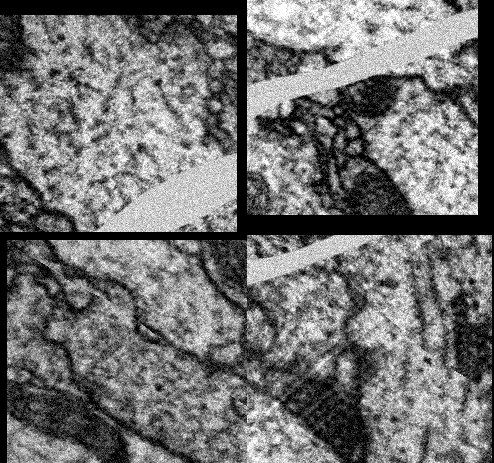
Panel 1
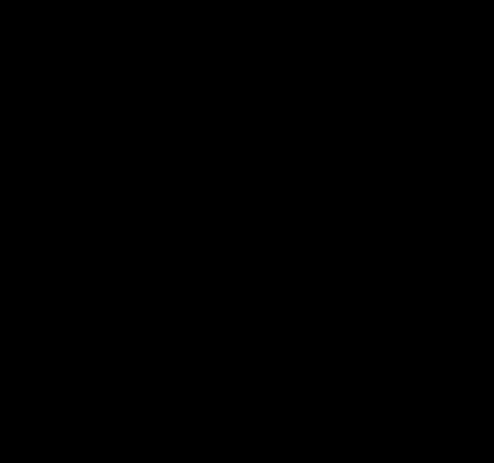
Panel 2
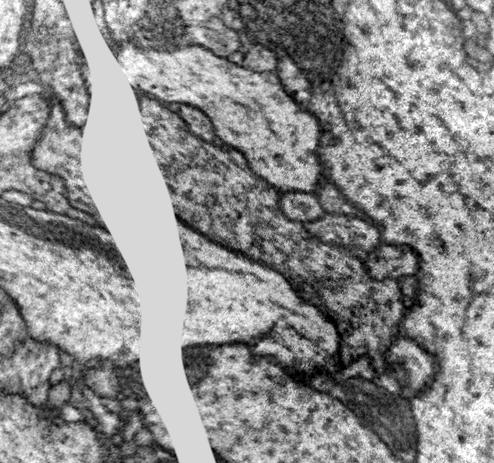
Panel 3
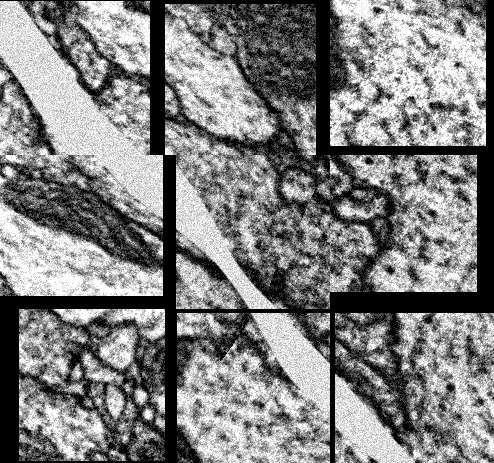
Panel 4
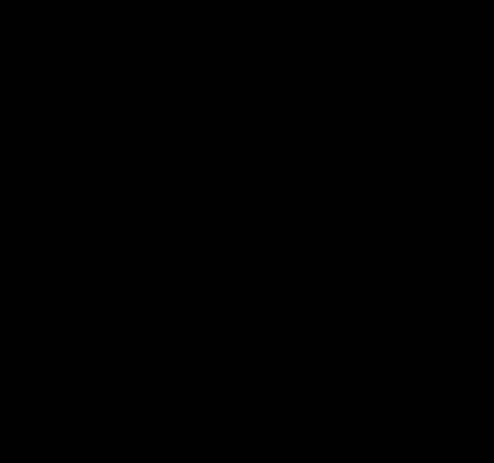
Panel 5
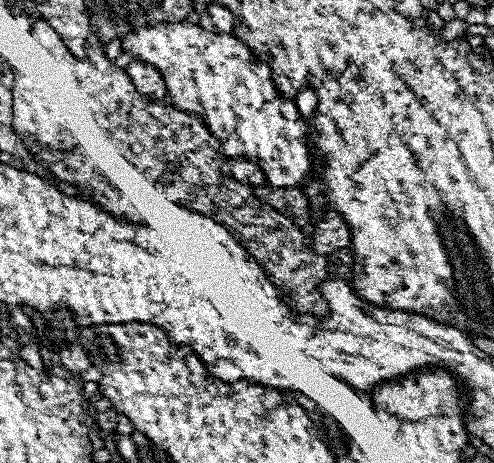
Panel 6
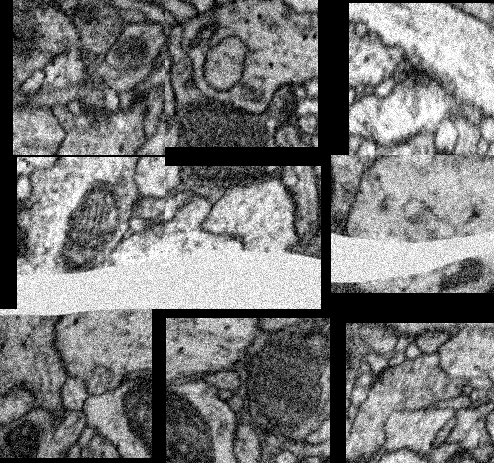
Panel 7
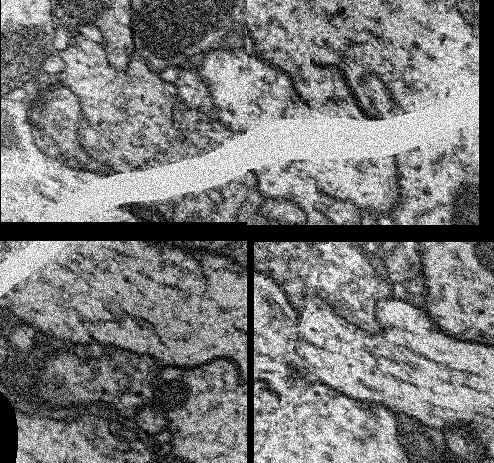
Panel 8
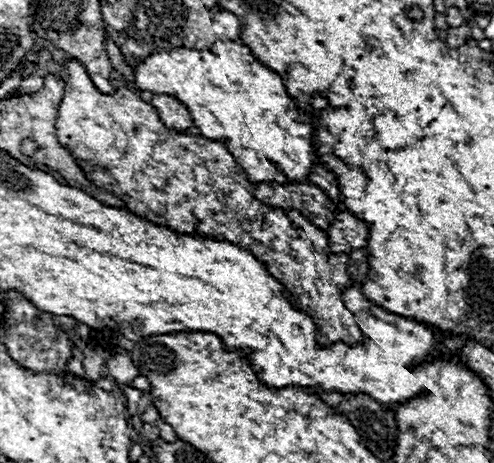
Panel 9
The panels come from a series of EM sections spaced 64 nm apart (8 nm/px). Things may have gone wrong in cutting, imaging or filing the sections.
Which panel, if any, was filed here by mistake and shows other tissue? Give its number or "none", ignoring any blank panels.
7

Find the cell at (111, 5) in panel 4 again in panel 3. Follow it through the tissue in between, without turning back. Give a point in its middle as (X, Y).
(248, 112)

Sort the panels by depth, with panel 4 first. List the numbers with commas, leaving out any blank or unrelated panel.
4, 1, 3, 9, 6, 8

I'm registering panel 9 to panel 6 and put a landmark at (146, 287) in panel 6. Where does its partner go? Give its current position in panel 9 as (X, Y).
(199, 292)

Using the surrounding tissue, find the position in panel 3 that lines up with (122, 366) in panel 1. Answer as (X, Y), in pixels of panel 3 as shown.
(186, 167)

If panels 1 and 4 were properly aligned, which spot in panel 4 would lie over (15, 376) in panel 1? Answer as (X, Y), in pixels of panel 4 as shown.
(12, 173)

